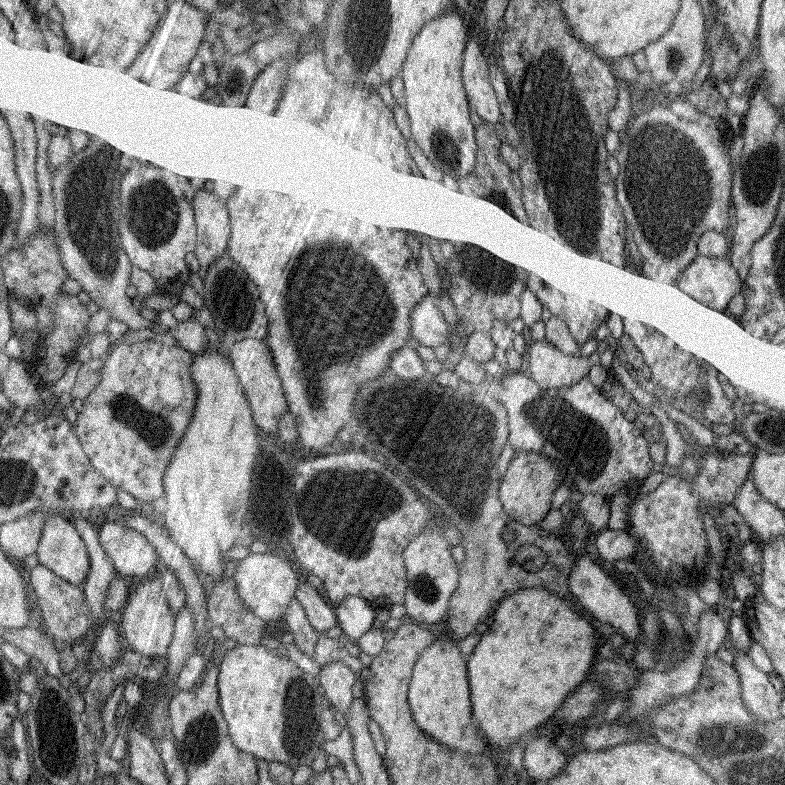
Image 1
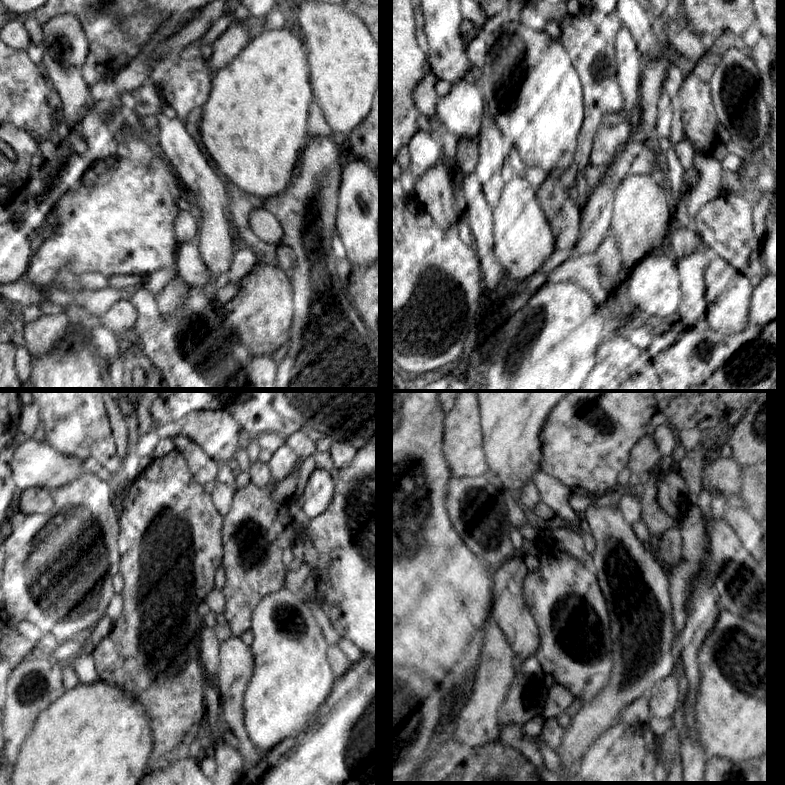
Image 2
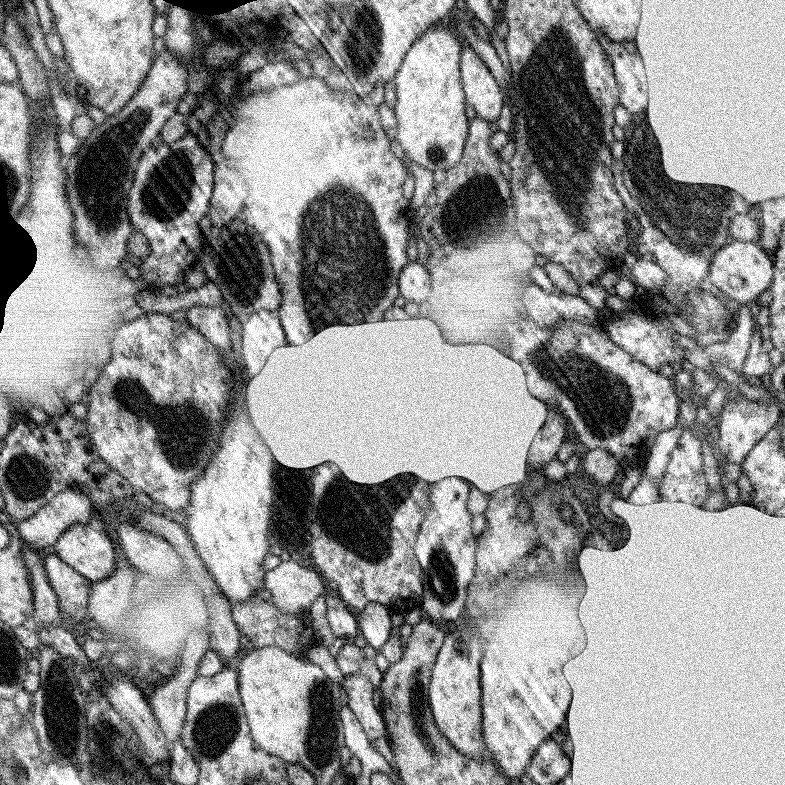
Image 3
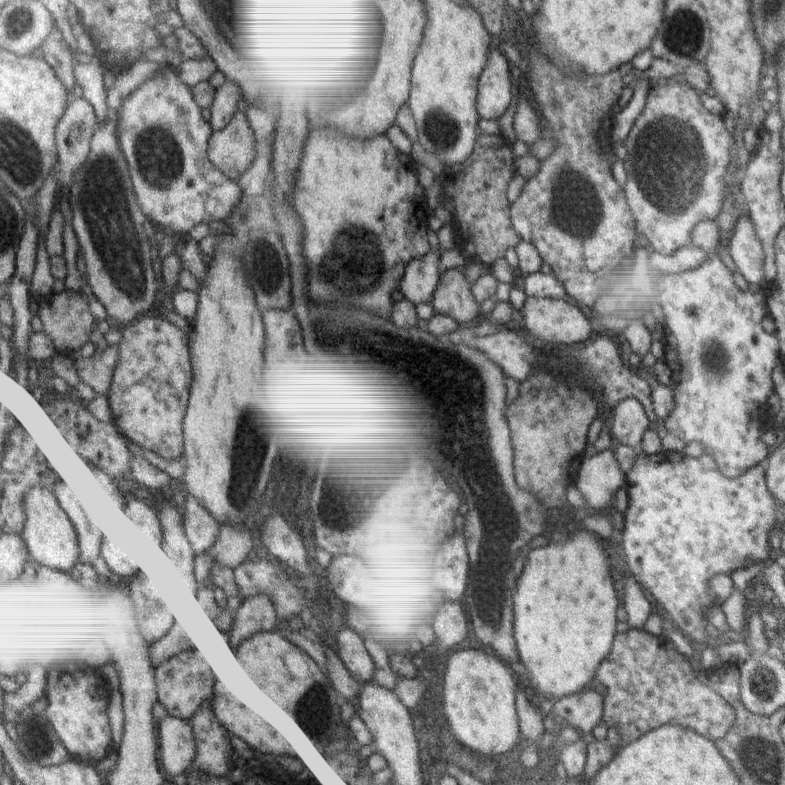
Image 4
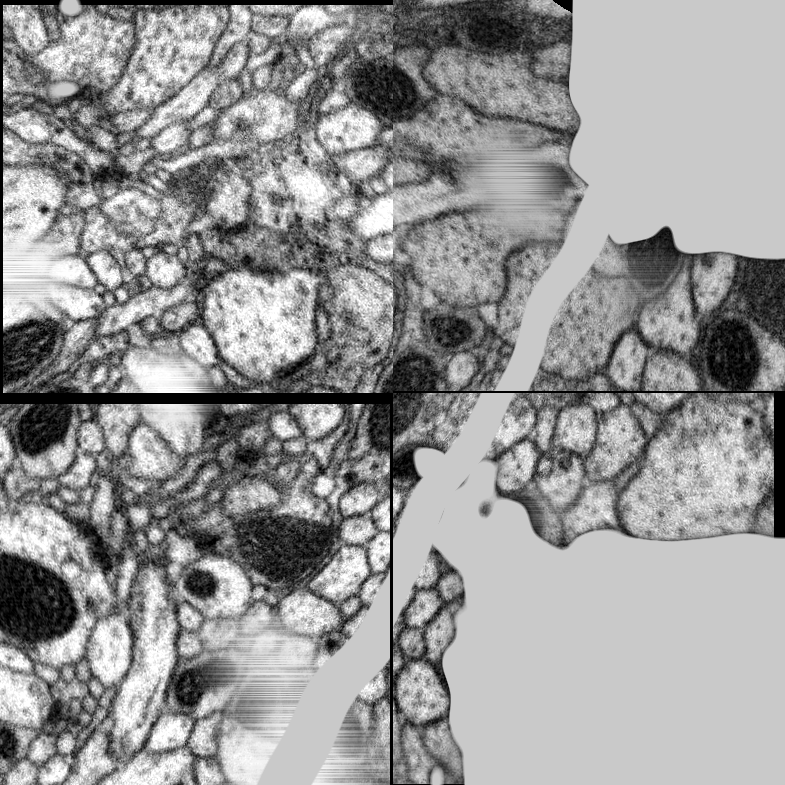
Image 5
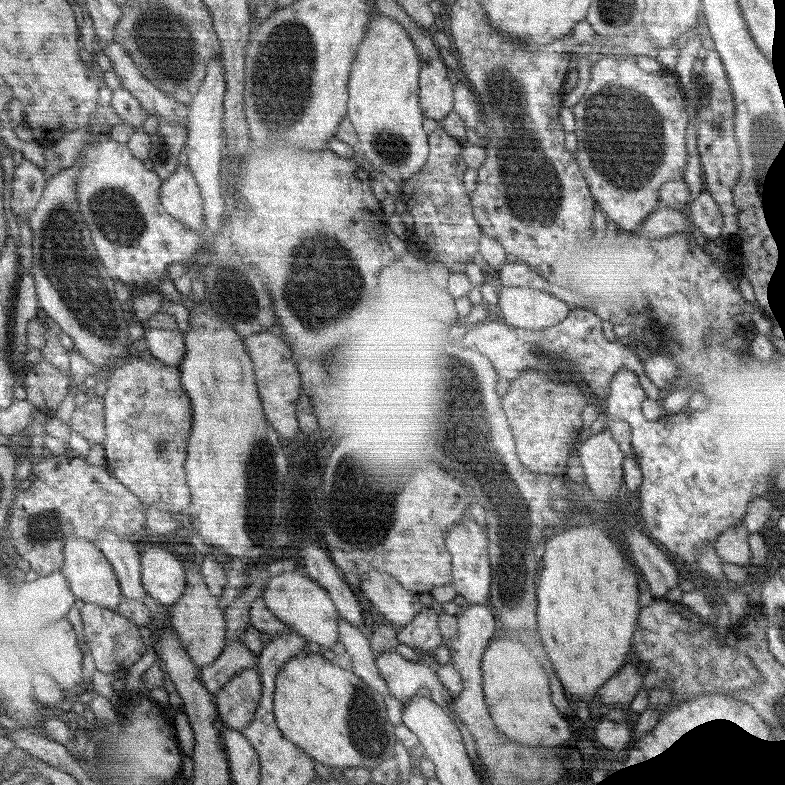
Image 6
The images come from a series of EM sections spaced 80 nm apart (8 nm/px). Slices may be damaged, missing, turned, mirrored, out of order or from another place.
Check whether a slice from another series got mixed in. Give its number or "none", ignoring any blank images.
5

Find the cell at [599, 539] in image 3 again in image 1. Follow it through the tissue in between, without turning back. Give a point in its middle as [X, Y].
[597, 592]

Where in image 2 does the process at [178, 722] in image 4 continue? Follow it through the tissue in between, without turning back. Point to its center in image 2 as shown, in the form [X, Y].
[628, 60]

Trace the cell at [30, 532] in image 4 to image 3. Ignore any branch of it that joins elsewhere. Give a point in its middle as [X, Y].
[88, 551]

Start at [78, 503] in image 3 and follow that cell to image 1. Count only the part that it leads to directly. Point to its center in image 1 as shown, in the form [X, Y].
[21, 539]

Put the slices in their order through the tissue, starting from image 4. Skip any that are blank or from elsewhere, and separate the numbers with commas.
4, 6, 2, 1, 3

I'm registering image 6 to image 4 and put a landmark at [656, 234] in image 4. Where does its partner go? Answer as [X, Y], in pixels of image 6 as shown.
[617, 207]

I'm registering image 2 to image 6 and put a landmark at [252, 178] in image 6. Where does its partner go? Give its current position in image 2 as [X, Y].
[446, 632]

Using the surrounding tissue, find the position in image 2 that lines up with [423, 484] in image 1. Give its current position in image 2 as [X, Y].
[357, 332]

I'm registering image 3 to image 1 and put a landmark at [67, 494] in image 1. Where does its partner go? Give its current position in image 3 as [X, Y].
[84, 495]

